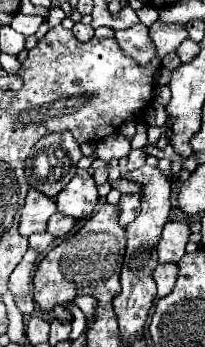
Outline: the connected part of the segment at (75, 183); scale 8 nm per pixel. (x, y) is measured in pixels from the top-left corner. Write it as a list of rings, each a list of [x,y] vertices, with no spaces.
[[[79,169],[77,175],[69,181],[69,185],[57,195],[59,211],[75,219],[91,217],[97,201],[99,201],[97,185],[91,173],[85,169]]]

